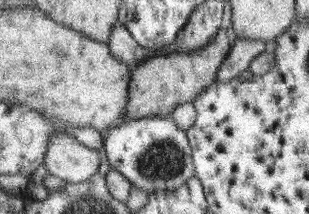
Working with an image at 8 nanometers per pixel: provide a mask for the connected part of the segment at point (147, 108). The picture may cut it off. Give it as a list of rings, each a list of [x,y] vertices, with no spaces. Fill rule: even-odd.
[[[222,26],[208,46],[194,52],[174,52],[165,56],[154,55],[146,63],[139,64],[132,71],[130,79],[129,113],[125,121],[143,119],[150,116],[170,116],[176,107],[196,101],[196,98],[217,81],[218,73],[234,44],[236,31]]]

